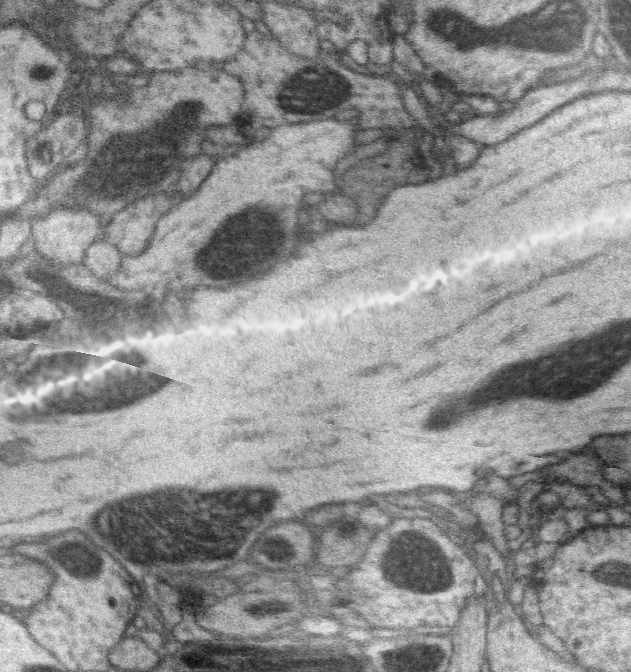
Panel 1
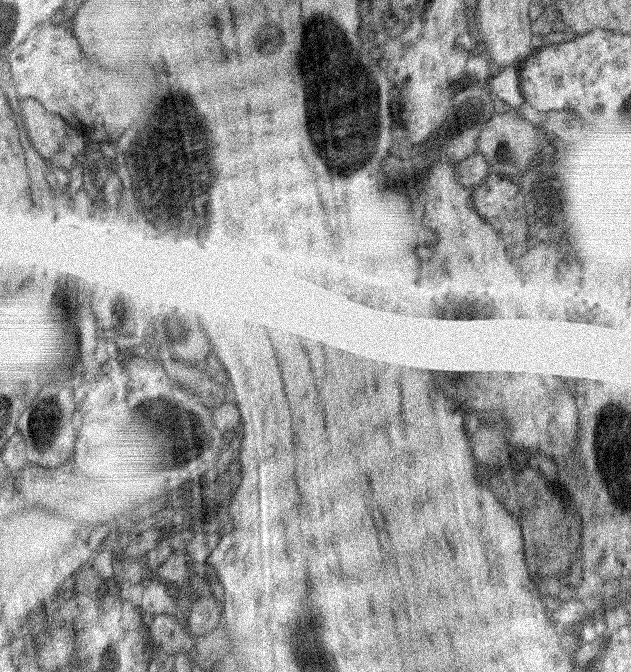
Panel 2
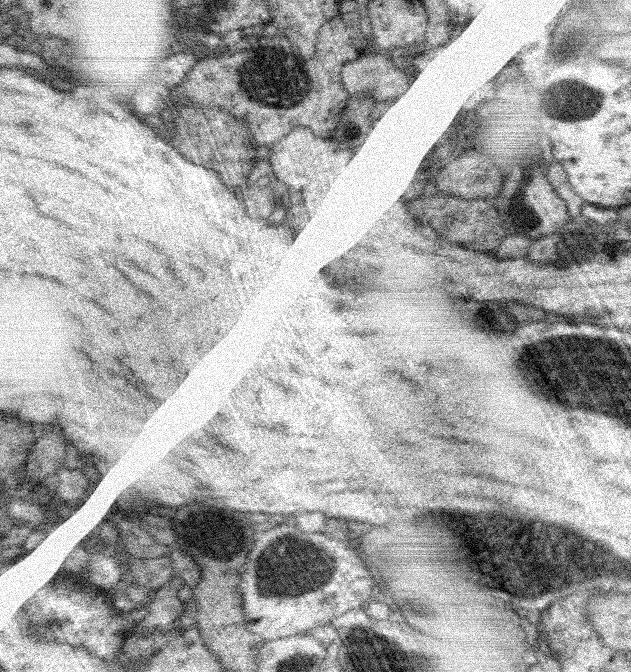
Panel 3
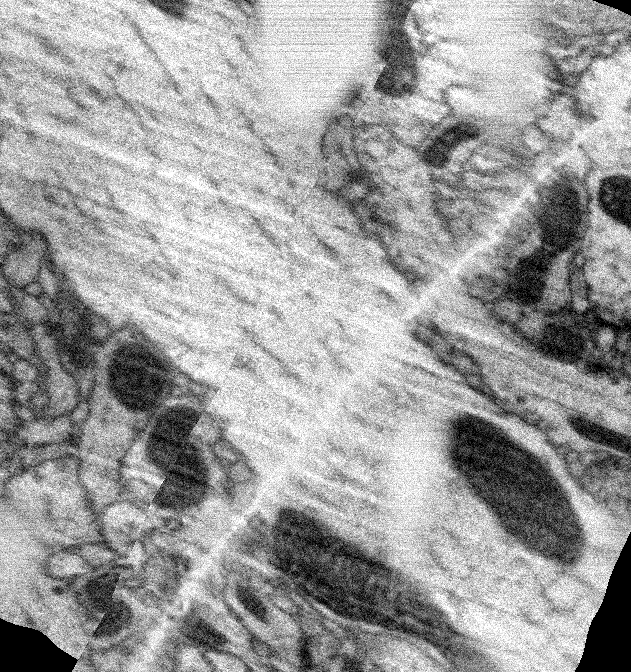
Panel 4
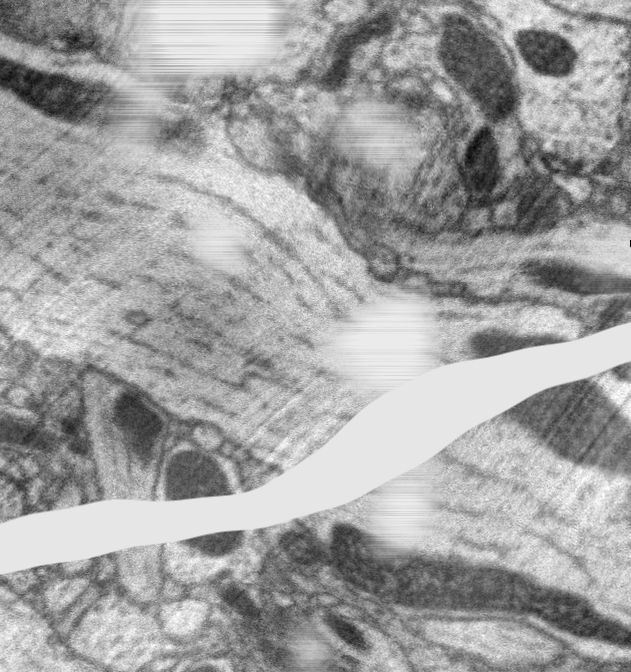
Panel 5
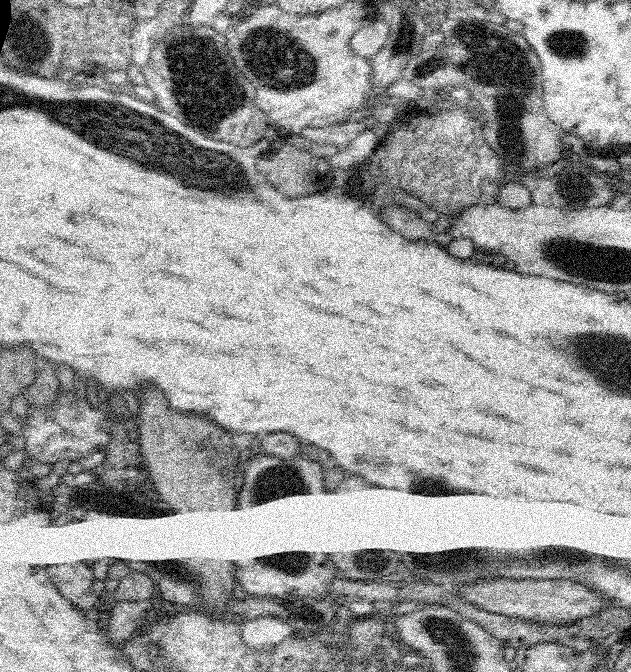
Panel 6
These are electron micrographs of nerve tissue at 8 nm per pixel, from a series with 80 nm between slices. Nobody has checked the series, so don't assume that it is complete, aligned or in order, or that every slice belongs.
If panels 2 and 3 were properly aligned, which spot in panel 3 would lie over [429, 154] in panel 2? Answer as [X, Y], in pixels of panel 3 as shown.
[529, 292]

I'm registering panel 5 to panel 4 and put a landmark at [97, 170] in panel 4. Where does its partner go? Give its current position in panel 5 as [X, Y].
[5, 262]

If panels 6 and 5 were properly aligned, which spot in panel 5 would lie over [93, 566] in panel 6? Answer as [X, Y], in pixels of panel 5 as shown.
[25, 478]

